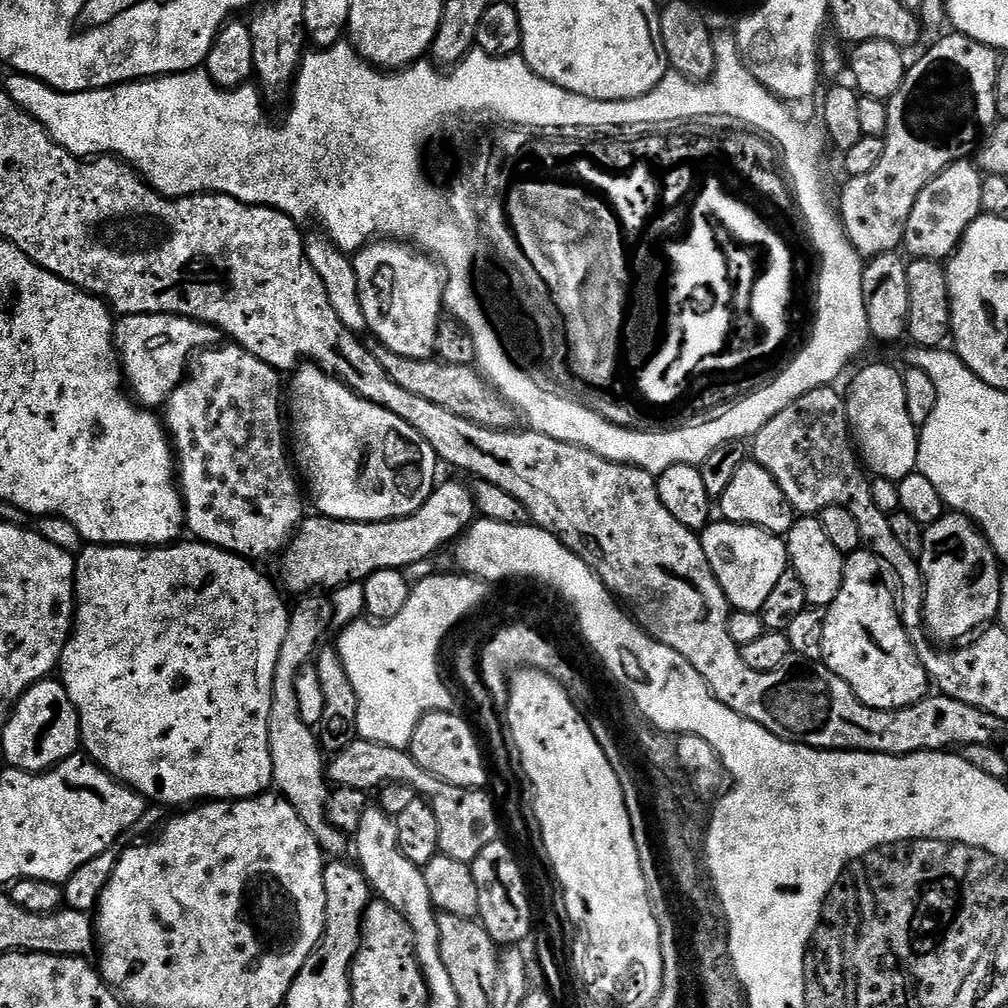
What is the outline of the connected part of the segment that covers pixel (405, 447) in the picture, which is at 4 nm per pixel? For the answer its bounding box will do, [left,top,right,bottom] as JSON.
[290,362,438,520]

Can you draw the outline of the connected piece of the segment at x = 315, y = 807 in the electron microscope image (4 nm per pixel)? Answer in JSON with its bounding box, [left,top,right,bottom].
[268,594,350,858]

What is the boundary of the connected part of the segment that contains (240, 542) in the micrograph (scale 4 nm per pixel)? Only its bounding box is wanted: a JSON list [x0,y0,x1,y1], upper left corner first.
[162,344,305,562]

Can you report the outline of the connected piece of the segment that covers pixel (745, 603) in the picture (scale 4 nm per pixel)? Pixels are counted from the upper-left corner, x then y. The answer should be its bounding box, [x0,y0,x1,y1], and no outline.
[699,522,789,612]

